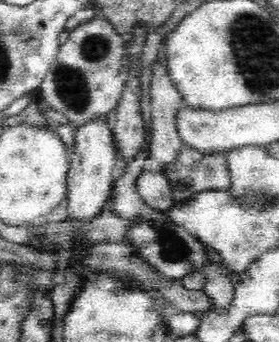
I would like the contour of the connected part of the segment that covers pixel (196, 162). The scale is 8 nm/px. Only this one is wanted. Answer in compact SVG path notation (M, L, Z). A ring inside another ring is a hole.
M184 144L178 160L163 172L170 179L174 203L201 190L226 190L232 186L232 173L225 154L206 154Z

